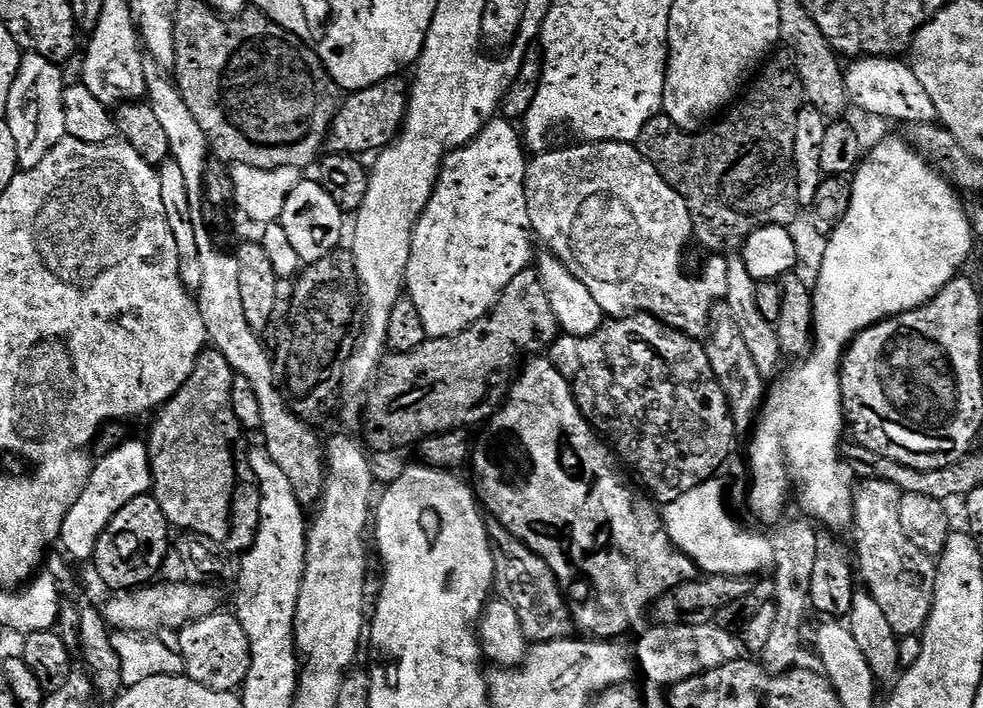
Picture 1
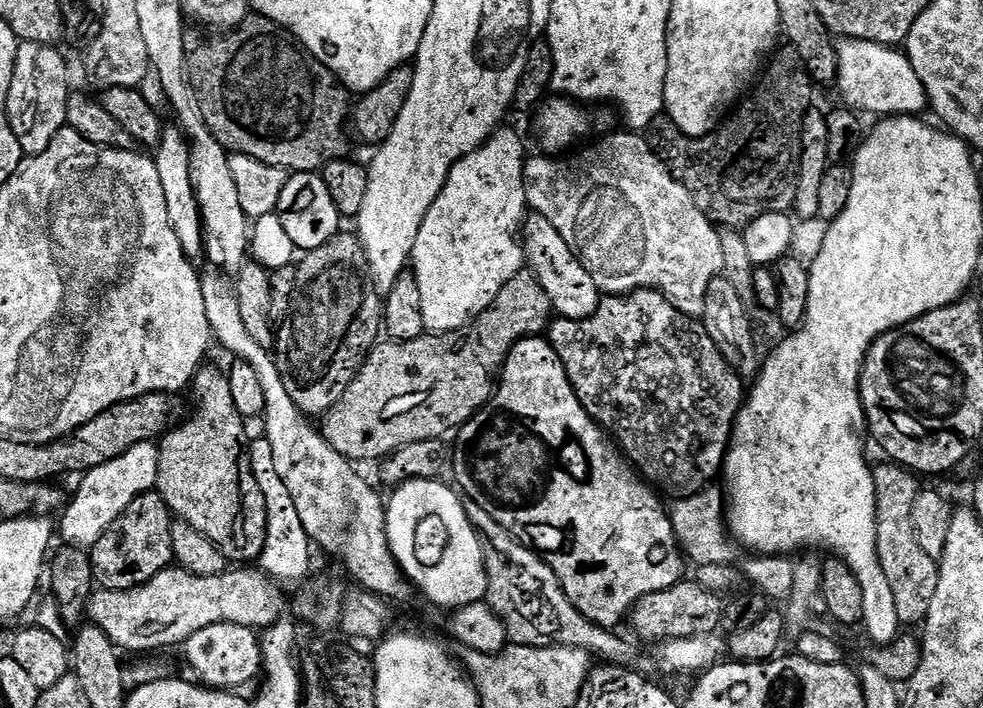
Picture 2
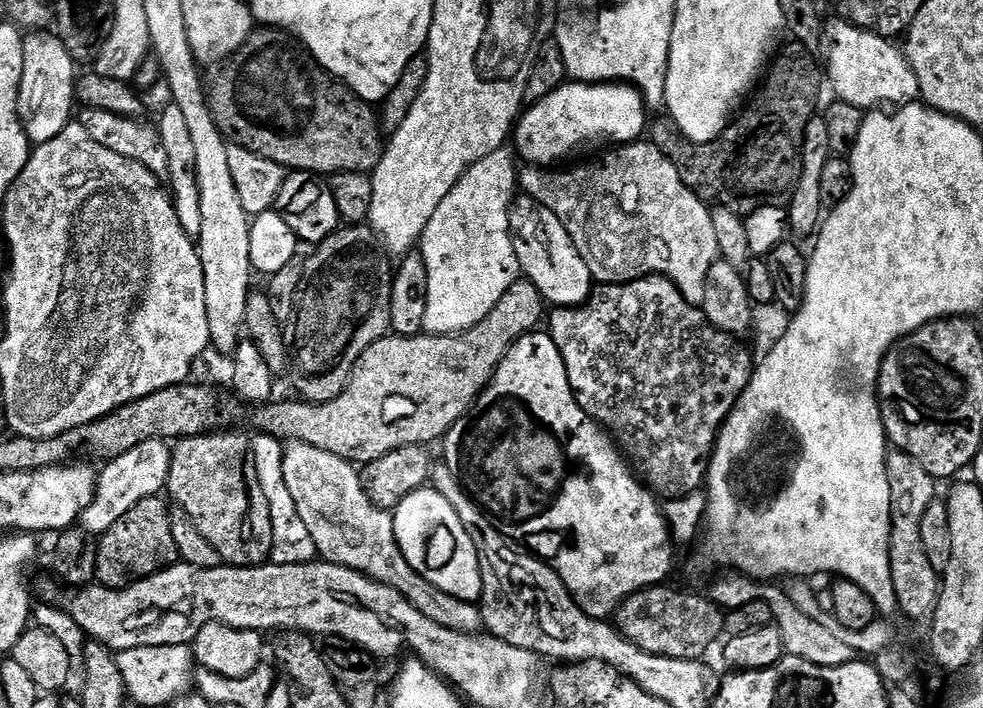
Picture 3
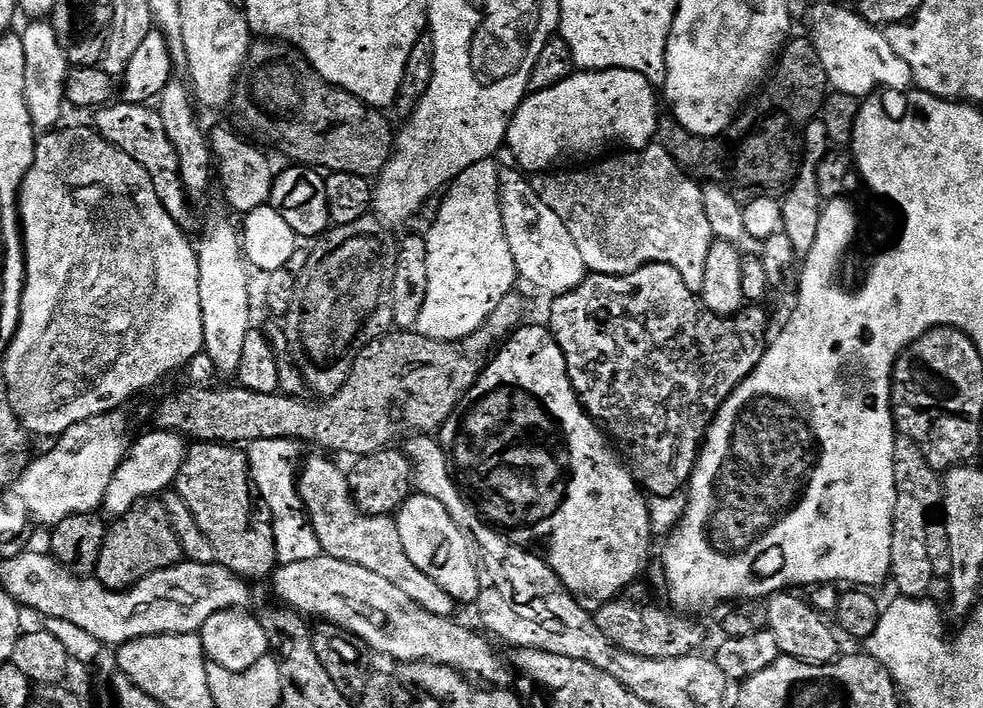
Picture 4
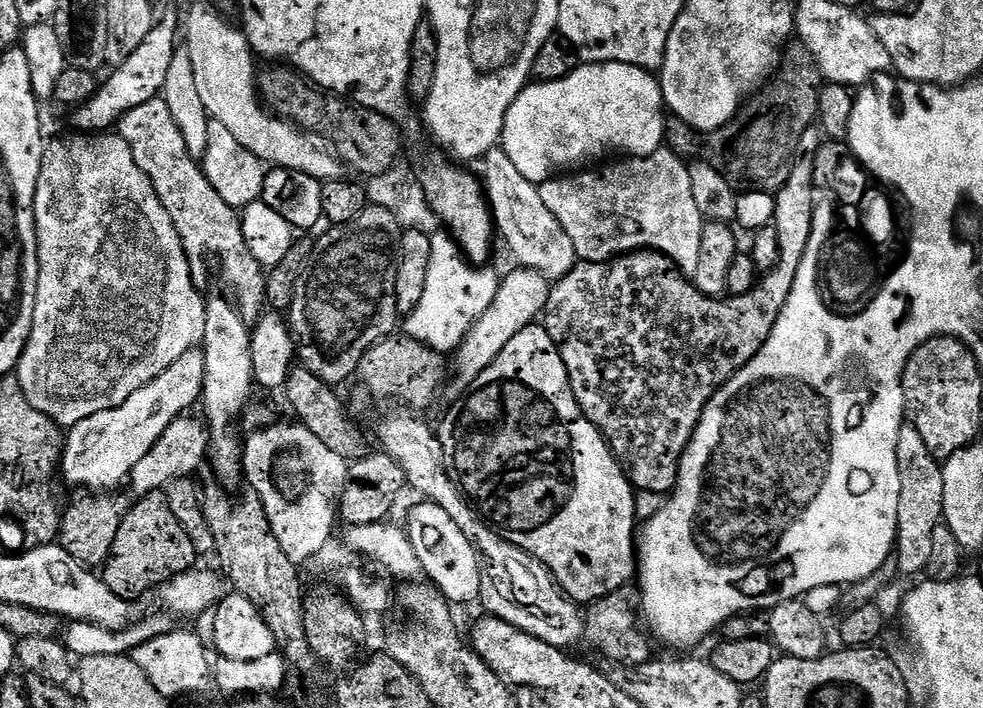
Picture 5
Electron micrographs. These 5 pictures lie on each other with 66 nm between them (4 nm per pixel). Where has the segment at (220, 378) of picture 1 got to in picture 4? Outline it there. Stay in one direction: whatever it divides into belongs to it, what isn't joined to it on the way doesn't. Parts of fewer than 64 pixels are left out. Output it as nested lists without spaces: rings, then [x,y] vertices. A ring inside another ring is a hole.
[[[196,442],[187,449],[184,465],[177,475],[174,490],[190,506],[194,514],[194,522],[214,546],[216,563],[230,570],[242,580],[255,582],[267,581],[278,567],[276,559],[276,543],[274,542],[274,526],[272,515],[261,498],[256,483],[252,481],[252,467],[248,465],[248,454],[243,447],[215,442]]]

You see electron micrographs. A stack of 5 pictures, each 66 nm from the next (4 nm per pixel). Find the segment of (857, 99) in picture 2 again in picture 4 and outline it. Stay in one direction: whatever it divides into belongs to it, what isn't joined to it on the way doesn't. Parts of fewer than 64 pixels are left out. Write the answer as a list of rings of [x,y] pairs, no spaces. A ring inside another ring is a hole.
[[[820,4],[811,9],[812,45],[822,58],[822,66],[828,75],[829,85],[842,94],[861,98],[873,95],[875,88],[893,88],[907,93],[913,87],[910,66],[894,54],[887,35],[877,25],[867,24],[855,11],[839,8],[836,4]]]

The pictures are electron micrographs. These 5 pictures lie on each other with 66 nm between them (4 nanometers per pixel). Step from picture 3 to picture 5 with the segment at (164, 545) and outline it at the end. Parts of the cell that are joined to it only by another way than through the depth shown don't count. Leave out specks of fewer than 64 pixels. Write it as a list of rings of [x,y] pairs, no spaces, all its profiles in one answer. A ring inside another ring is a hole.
[[[155,491],[141,495],[124,513],[122,526],[118,526],[118,538],[114,538],[114,546],[108,555],[108,561],[102,566],[102,579],[104,584],[114,594],[118,594],[124,600],[135,601],[135,596],[144,596],[148,591],[159,589],[160,585],[175,576],[181,576],[184,572],[191,572],[197,567],[198,553],[194,542],[182,530],[178,518],[174,518],[174,510],[170,510],[170,502],[164,497],[163,491]]]

